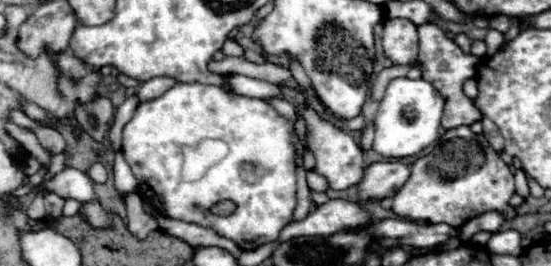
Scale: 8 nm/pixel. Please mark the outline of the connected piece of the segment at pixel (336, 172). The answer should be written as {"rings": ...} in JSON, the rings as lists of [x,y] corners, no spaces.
{"rings":[[[281,86],[281,90],[283,90],[285,98],[289,102],[293,102],[305,116],[305,122],[307,122],[307,144],[315,152],[315,160],[317,160],[315,172],[323,174],[327,178],[327,182],[329,182],[329,188],[333,188],[333,190],[347,190],[347,188],[359,184],[361,176],[365,174],[365,162],[363,162],[363,152],[355,144],[353,136],[349,136],[347,132],[339,130],[331,122],[321,120],[321,116],[317,116],[313,110],[309,110],[309,106],[305,104],[305,96],[299,94],[297,90],[291,90],[287,86]]]}

